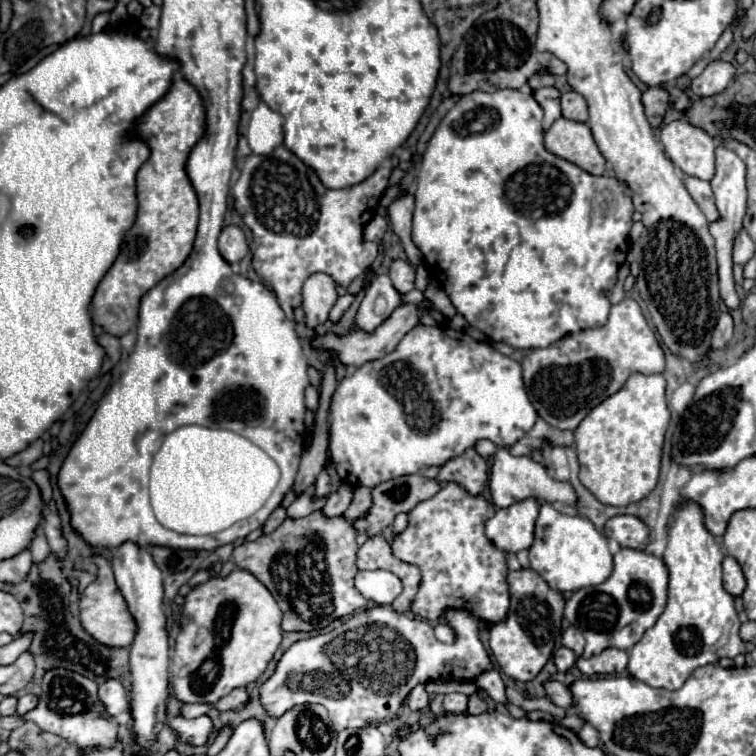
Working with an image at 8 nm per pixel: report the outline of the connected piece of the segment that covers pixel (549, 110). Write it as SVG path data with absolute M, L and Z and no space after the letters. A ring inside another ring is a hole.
M543 87L543 89L533 91L533 95L535 95L535 99L539 101L539 105L541 105L543 111L545 111L543 129L547 131L547 129L551 127L551 123L561 117L561 105L559 105L561 91L559 91L557 87Z

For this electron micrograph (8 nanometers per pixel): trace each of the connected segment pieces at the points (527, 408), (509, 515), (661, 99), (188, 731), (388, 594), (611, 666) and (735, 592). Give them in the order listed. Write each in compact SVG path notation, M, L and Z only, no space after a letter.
M417 325L415 329L411 329L395 347L395 351L391 351L389 355L385 355L383 359L377 361L369 361L363 367L359 367L355 373L347 375L339 385L337 391L333 393L331 399L331 413L329 413L329 457L335 463L335 469L341 477L343 483L351 485L351 487L375 487L383 481L401 477L401 475L411 475L411 473L419 473L423 467L431 467L437 465L441 467L443 463L447 463L453 457L463 455L469 447L475 447L477 441L481 439L489 439L493 441L497 447L511 447L515 445L527 431L533 429L537 421L537 413L527 397L525 391L525 383L521 381L521 363L515 361L513 357L507 357L503 353L499 353L497 349L493 349L487 343L475 341L473 337L469 337L465 331L453 331L451 327L425 327L425 325Z
M535 499L519 501L507 509L497 509L497 513L487 521L485 533L497 549L505 553L519 553L533 545L537 515L539 505Z
M649 87L643 93L643 105L645 105L645 115L647 115L653 131L657 131L659 125L663 123L663 115L669 105L669 93L661 87Z
M179 709L169 713L169 725L179 731L181 739L191 741L193 745L203 745L207 741L207 737L213 733L211 719L207 715L197 717L197 719L185 719L185 717L181 717Z
M359 571L355 577L355 587L367 601L375 601L377 605L391 605L395 597L403 591L399 577L387 571Z
M605 649L603 653L589 659L579 657L577 667L585 675L619 675L625 673L627 653L621 649Z
M725 557L723 561L723 587L733 597L739 597L745 591L743 571L733 557Z

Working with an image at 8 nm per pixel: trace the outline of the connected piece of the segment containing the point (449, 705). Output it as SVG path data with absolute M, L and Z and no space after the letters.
M463 693L445 695L443 709L445 709L447 715L451 715L451 713L463 713L467 709L467 695L463 695Z

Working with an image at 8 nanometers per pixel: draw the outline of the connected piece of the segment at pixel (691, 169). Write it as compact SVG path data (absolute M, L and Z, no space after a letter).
M675 119L659 131L665 155L681 167L683 173L711 181L715 175L715 141L703 129Z

